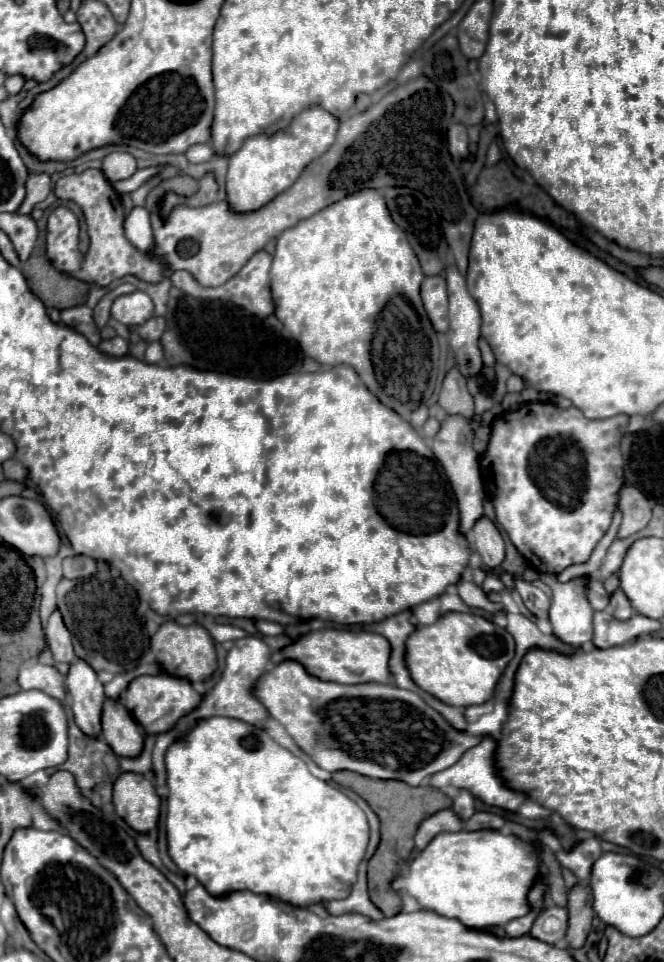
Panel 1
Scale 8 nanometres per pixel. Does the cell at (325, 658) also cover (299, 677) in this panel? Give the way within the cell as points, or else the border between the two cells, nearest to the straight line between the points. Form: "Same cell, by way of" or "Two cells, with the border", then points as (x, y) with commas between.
Two cells, with the border (275, 664), (281, 663), (286, 659), (293, 659), (302, 663), (310, 675), (314, 675), (314, 677), (318, 677), (322, 681), (355, 685)

